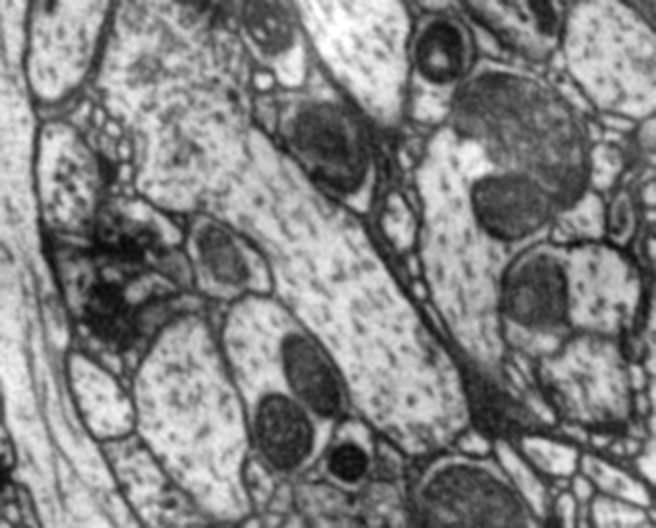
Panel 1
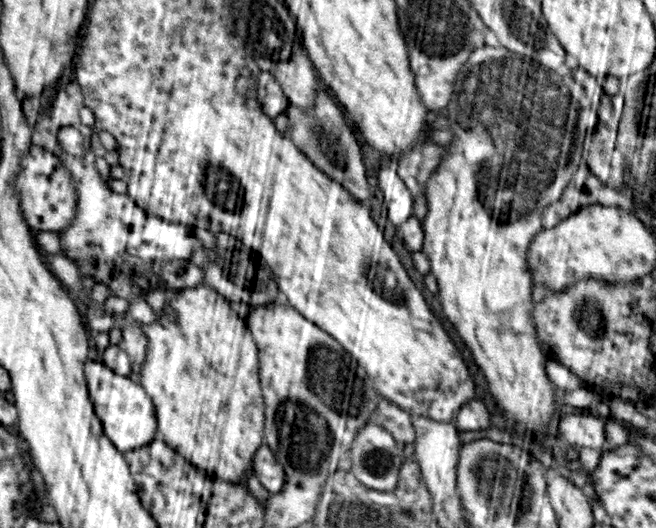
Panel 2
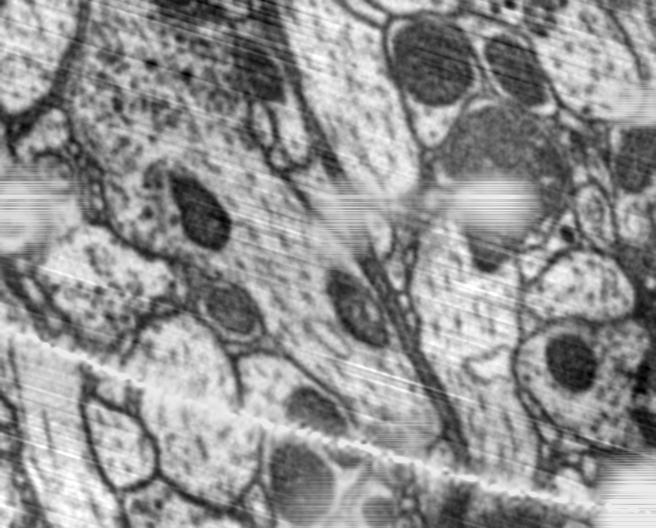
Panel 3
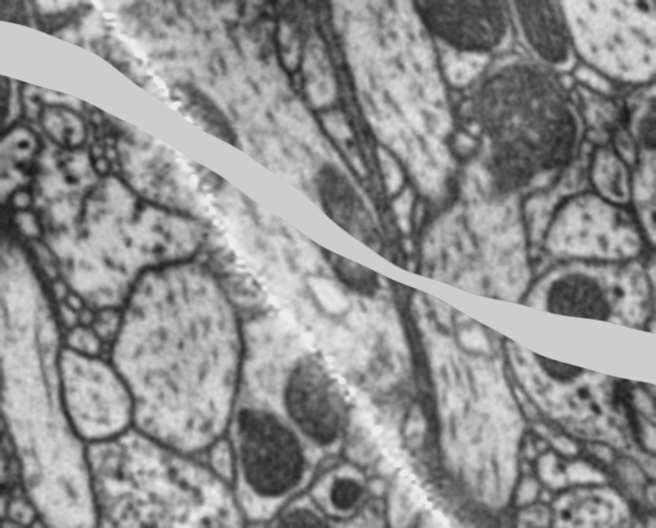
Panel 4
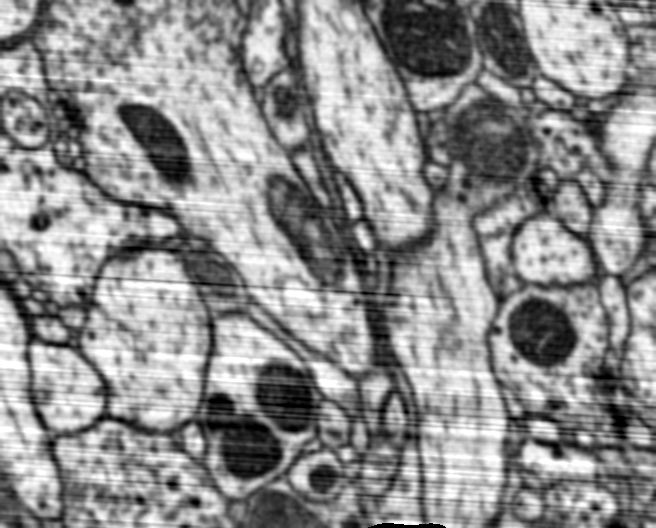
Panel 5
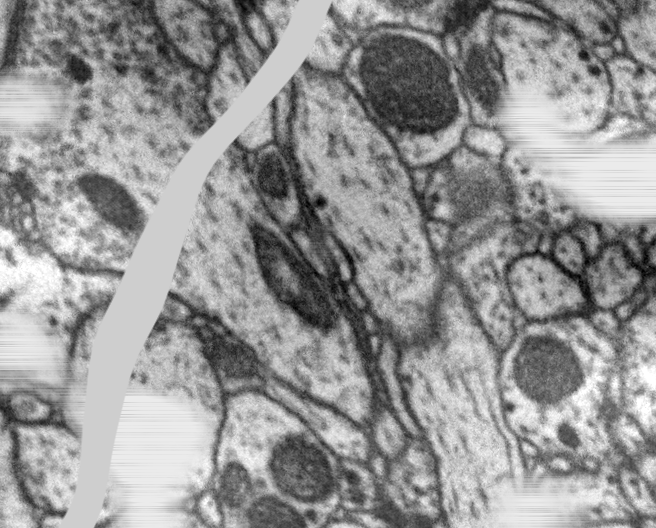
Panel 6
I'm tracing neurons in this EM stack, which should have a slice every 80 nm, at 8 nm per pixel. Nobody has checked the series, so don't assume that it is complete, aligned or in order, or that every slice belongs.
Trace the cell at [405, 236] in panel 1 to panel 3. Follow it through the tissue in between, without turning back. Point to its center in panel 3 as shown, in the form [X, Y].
[380, 230]

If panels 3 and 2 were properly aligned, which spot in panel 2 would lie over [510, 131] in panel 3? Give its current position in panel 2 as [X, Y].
[521, 85]

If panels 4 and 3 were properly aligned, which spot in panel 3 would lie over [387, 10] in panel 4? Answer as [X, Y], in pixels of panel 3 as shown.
[358, 74]

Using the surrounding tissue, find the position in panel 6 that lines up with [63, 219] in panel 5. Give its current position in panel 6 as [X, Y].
[28, 294]

